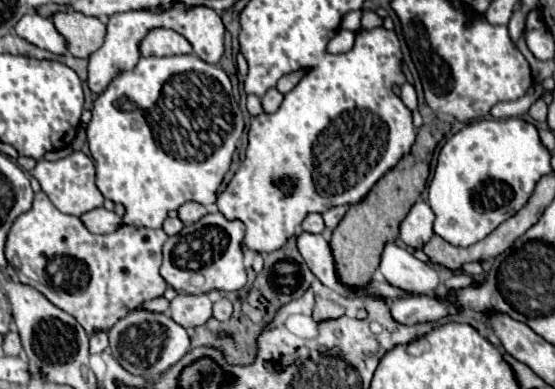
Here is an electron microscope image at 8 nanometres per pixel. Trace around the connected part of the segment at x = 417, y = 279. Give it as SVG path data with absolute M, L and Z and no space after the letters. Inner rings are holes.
M388 243L382 253L380 271L386 281L408 293L432 293L440 287L440 277L428 263L416 259L408 249Z

